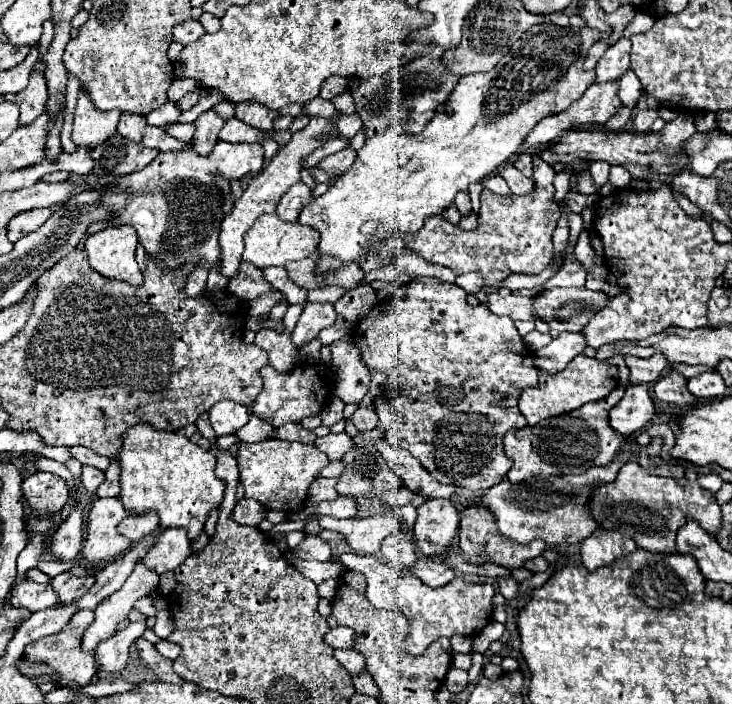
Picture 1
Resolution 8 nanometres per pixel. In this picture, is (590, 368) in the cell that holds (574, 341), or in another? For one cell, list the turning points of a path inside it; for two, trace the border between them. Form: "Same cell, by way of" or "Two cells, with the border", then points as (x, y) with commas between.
Two cells, with the border (539, 374), (547, 373), (548, 375), (553, 375), (554, 373), (563, 371), (570, 364), (573, 358), (577, 358), (577, 356), (580, 356), (583, 353)

